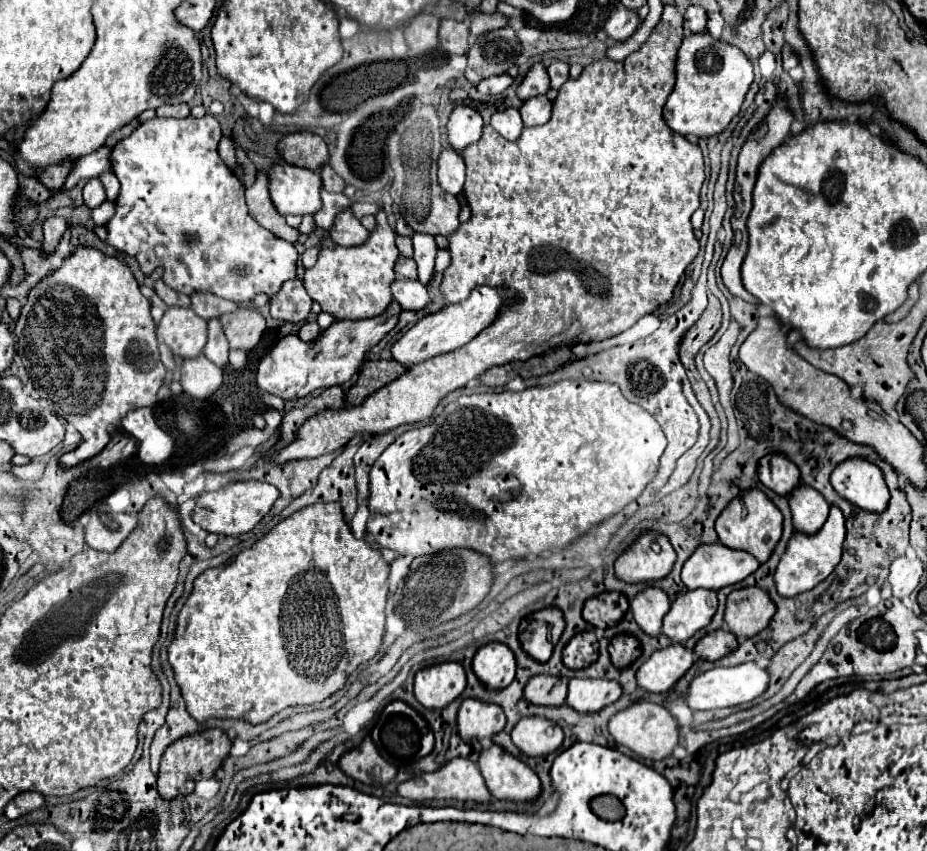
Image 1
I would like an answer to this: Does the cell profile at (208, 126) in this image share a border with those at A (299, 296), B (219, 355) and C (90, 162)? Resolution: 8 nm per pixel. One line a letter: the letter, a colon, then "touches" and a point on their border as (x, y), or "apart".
A: touches (281, 287)
B: apart
C: touches (109, 161)

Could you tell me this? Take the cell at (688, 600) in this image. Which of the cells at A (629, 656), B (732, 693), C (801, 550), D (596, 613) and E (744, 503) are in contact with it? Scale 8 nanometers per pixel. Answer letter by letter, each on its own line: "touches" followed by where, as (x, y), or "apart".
A: apart
B: apart
C: apart
D: apart
E: apart

